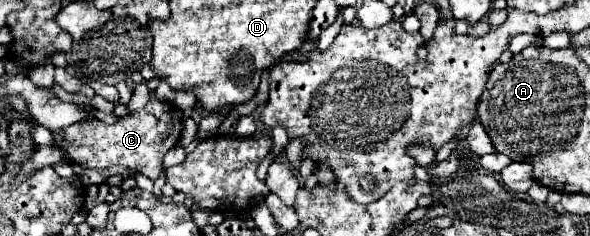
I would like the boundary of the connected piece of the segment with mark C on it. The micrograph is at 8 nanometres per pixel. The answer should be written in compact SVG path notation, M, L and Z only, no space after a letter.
M149 99L149 103L143 109L119 119L115 125L105 125L103 121L93 119L87 123L71 125L67 129L57 129L53 131L53 145L65 153L67 161L71 159L73 163L85 163L85 167L99 169L111 165L125 165L129 169L139 169L143 175L155 181L161 173L165 153L179 143L181 131L181 113L171 103Z

